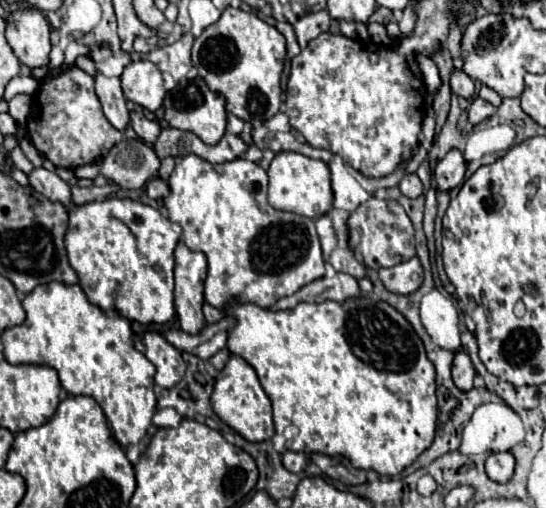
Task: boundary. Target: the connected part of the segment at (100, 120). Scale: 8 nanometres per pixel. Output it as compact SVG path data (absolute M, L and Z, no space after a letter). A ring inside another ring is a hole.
M73 66L59 76L45 78L39 84L35 92L33 112L27 122L27 138L55 166L75 170L103 158L117 142L123 140L123 134L115 130L105 118L95 94L93 78L81 68Z

